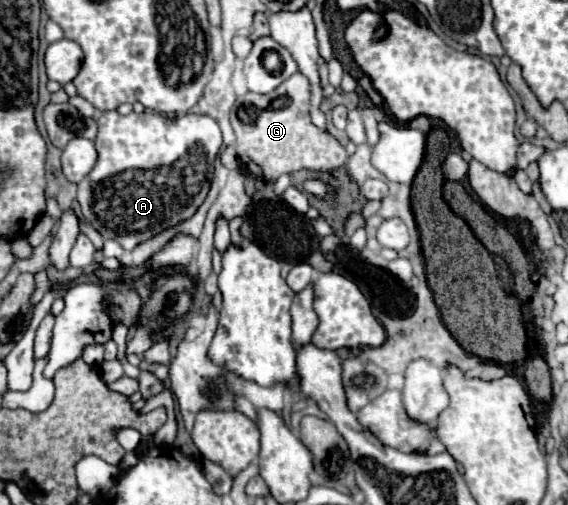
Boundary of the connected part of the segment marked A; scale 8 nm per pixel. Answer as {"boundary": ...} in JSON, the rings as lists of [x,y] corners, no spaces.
{"boundary":[[[203,92],[193,106],[192,111],[198,114],[161,114],[144,110],[141,114],[127,114],[121,116],[115,110],[103,112],[103,116],[97,120],[97,164],[93,170],[85,176],[85,180],[79,182],[77,200],[81,204],[83,216],[89,218],[91,226],[103,236],[117,240],[125,250],[133,250],[139,242],[153,238],[161,230],[189,218],[197,206],[205,200],[209,192],[209,180],[213,176],[213,162],[219,152],[221,130],[217,122],[207,114],[207,100],[203,98]]]}

